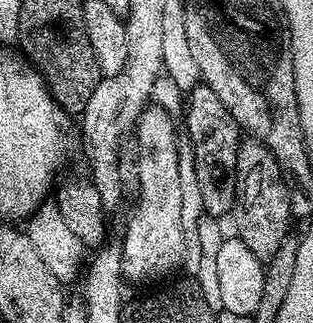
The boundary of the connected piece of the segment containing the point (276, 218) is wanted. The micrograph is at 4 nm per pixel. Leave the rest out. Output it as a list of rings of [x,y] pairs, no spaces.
[[[251,136],[245,137],[238,148],[236,177],[238,201],[234,207],[235,218],[237,217],[235,233],[244,241],[246,248],[254,252],[254,256],[261,260],[272,258],[274,252],[278,252],[282,240],[289,237],[288,225],[293,225],[294,222],[290,196],[278,168],[278,160],[274,160],[266,144]]]

